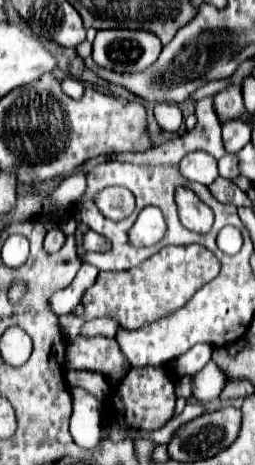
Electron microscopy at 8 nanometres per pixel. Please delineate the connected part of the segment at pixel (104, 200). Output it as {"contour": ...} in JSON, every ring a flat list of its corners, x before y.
{"contour":[[106,187,94,195,94,203,108,219,124,219,134,211,134,195,124,187]]}

